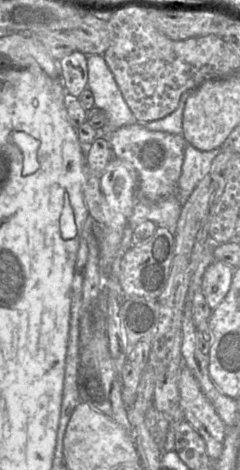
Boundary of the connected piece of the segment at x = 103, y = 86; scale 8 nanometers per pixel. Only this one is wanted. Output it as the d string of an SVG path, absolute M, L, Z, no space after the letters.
M103 54L87 55L88 66L88 88L92 91L94 96L94 103L97 108L102 109L107 115L107 124L100 132L99 135L109 135L113 131L130 124L138 122L133 115L131 109L126 103L123 95L117 85L113 73L109 69Z

